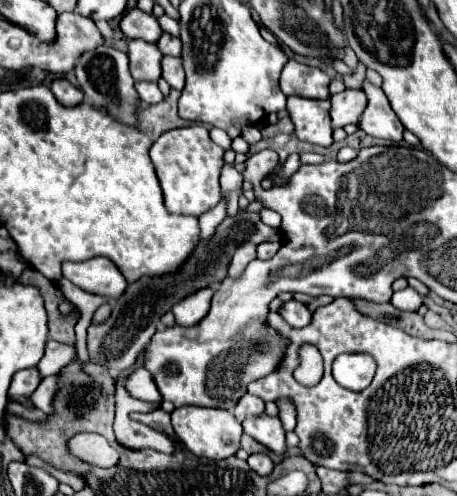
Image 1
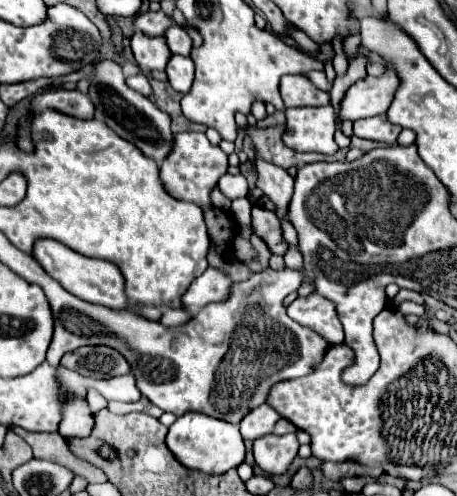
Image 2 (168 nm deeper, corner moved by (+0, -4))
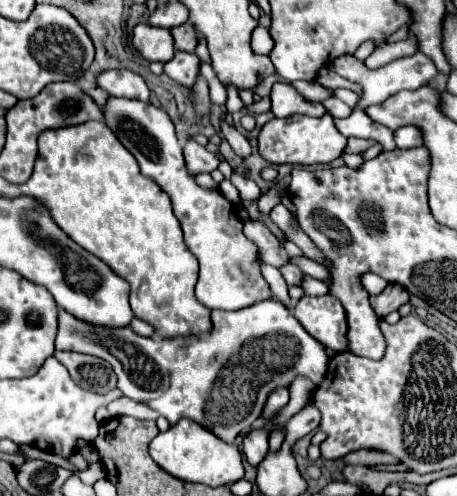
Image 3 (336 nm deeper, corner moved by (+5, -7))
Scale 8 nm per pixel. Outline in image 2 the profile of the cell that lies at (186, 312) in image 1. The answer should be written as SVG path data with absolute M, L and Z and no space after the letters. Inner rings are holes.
M171 307L161 309L161 319L159 319L161 325L177 327L177 325L183 325L185 321L189 321L189 311L187 309L171 309Z

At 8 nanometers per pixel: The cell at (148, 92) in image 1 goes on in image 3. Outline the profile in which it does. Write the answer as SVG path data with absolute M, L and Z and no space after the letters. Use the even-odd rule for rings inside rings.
M106 70L96 78L96 84L110 96L136 98L142 102L148 102L150 96L146 82L132 70Z

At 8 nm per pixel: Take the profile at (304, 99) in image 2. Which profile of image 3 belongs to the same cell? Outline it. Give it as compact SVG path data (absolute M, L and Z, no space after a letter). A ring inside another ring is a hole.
M276 82L272 86L270 98L272 98L272 112L276 118L288 118L292 114L308 114L308 116L326 114L326 108L320 102L308 102L288 82Z

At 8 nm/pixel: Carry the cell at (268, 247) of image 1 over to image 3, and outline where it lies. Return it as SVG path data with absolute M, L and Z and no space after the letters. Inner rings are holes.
M284 264L284 266L280 268L280 274L284 276L284 280L286 280L288 286L296 286L296 284L300 284L300 280L302 280L302 272L300 272L300 268L294 266L294 264Z

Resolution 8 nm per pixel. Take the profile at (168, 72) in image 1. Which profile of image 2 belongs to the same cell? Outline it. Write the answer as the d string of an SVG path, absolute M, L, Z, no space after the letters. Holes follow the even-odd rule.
M173 55L171 61L167 63L169 83L179 93L187 93L191 89L191 85L193 85L193 73L195 73L195 65L193 65L191 57Z

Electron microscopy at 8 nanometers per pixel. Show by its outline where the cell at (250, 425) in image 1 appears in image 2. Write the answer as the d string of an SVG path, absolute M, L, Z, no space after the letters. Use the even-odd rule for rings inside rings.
M295 433L289 435L265 435L253 443L255 463L267 475L283 475L293 463L299 449L299 441Z

